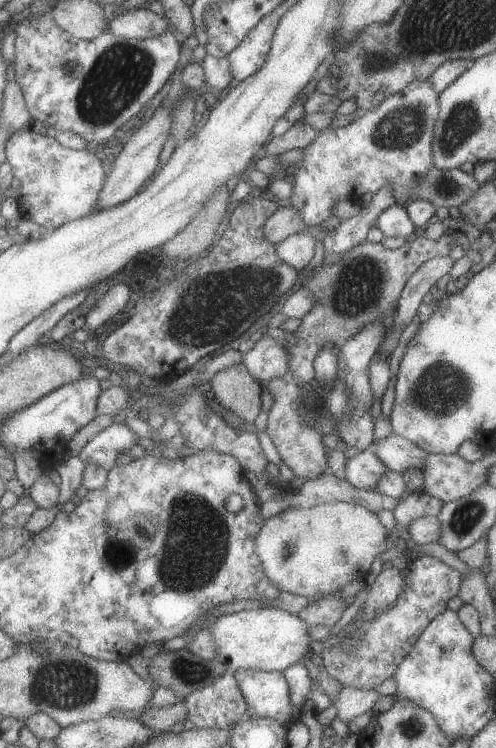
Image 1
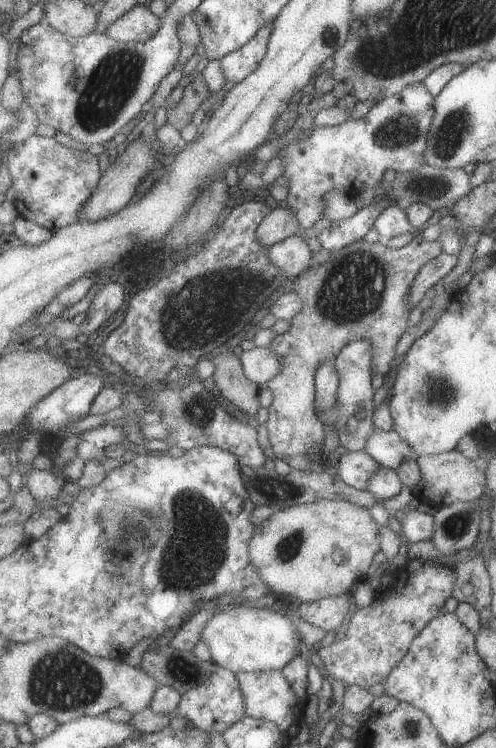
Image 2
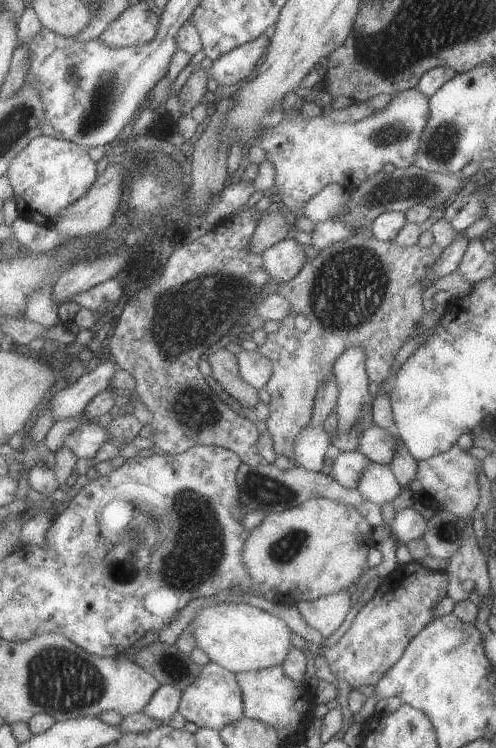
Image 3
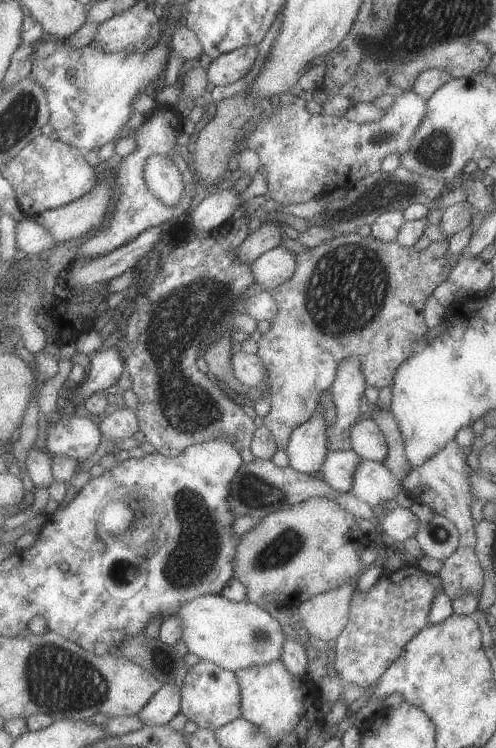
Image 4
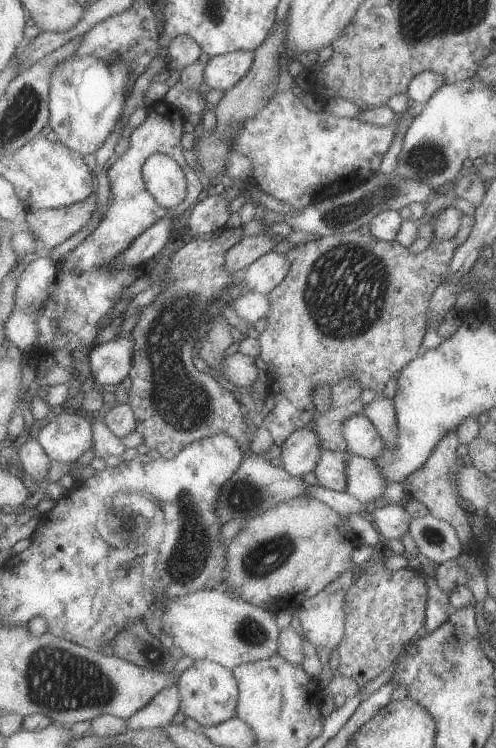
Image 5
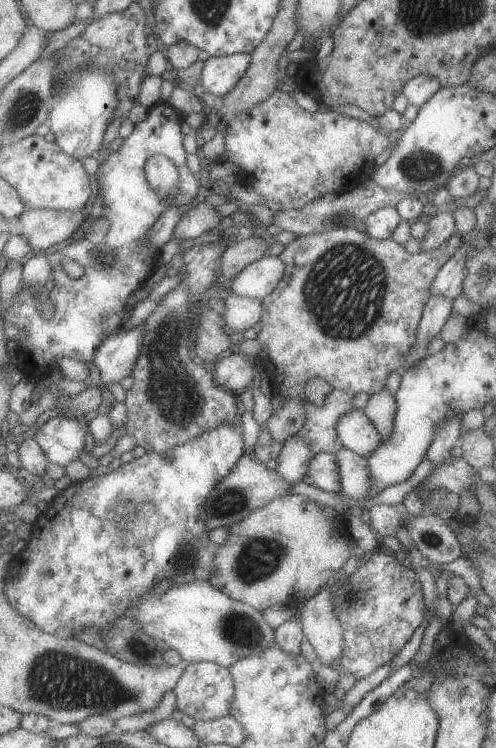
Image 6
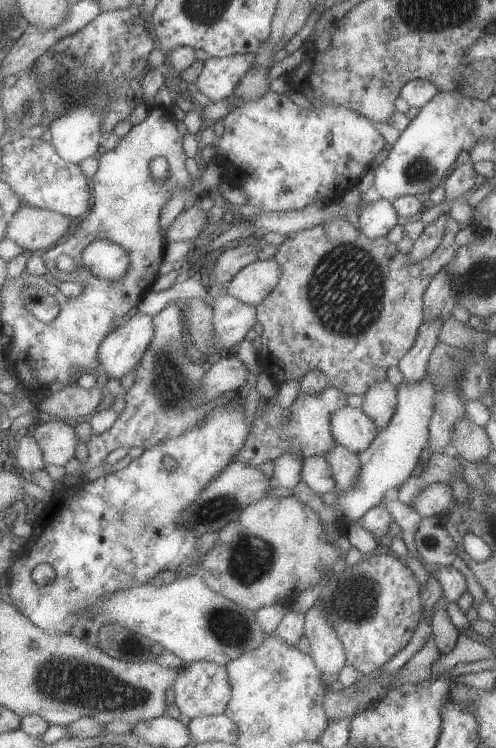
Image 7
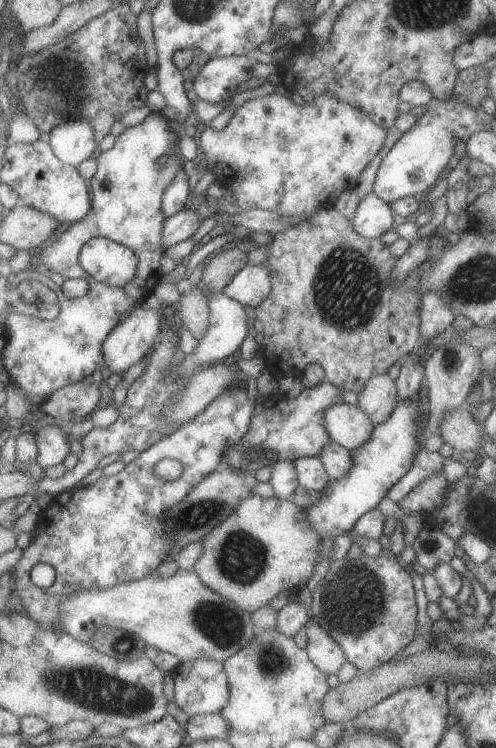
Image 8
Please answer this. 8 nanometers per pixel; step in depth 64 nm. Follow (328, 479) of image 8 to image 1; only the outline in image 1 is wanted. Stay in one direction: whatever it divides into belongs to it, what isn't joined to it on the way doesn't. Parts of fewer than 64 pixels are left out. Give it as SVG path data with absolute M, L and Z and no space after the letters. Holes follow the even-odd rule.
M371 449L354 451L346 459L345 478L360 489L377 489L381 477L390 471L379 455Z

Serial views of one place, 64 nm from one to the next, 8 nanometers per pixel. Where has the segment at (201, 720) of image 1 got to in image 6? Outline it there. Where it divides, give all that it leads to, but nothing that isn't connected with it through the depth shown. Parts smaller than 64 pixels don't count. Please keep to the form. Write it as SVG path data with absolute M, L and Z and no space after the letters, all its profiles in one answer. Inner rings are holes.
M215 661L192 662L179 679L174 691L178 696L178 710L195 721L212 721L231 715L236 684L229 667Z

